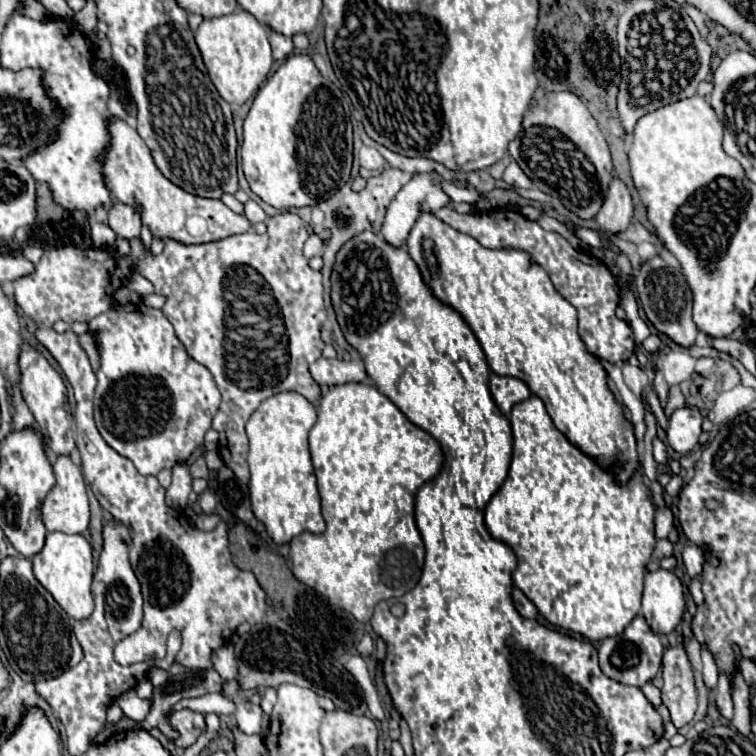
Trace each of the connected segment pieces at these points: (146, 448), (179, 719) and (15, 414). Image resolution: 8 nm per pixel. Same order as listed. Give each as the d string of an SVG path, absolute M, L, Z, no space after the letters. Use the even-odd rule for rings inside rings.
M144 303L114 305L110 311L92 319L88 331L96 339L100 353L94 419L104 441L120 455L128 457L142 475L158 475L158 471L186 461L192 451L204 443L204 433L210 429L212 417L220 405L220 391L210 371L186 353L164 313Z
M182 709L182 711L172 713L170 723L180 733L180 737L174 741L174 745L178 747L190 747L194 739L206 731L204 715L192 709Z
M14 385L10 389L12 393L12 427L14 429L24 429L24 427L34 427L34 417L28 409L28 405L24 403L22 395L20 395L20 389Z

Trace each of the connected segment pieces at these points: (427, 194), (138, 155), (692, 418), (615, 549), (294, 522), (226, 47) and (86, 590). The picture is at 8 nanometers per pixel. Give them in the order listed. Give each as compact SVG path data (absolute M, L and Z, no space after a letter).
M432 173L414 175L390 203L386 219L382 223L382 237L390 245L404 245L420 209L436 211L446 207L450 201L452 199L444 193L442 183L434 179Z
M110 115L108 133L108 151L104 151L102 155L104 183L118 201L130 203L140 211L142 223L150 227L152 235L162 239L178 239L180 243L208 243L252 229L252 223L246 219L246 215L234 213L220 199L192 195L168 181L160 173L160 169L154 167L154 159L146 143L140 139L136 129L132 129L124 119Z
M682 407L672 413L668 419L668 445L680 453L686 455L698 445L698 437L702 433L702 415L696 407Z
M530 395L526 401L520 401L512 407L510 411L510 425L512 425L512 433L514 433L514 455L512 455L512 463L510 463L510 471L506 481L502 483L502 487L494 493L494 497L488 501L486 509L484 509L484 523L488 533L506 543L518 559L518 567L514 571L514 585L538 607L538 611L556 627L580 633L582 637L590 639L590 641L602 641L606 637L614 637L620 635L624 631L624 627L638 615L640 611L640 595L642 595L642 585L644 585L644 567L652 557L656 539L654 539L654 515L656 515L656 507L652 503L652 495L648 485L644 483L644 471L636 471L628 483L618 483L616 481L616 473L610 469L600 467L592 457L584 455L574 443L570 443L550 421L550 415L544 409L544 403L540 397Z
M282 391L272 399L260 403L246 423L250 439L248 465L250 465L250 501L256 519L266 525L268 535L276 543L288 543L302 531L322 533L324 517L320 513L320 495L316 475L308 449L308 433L318 419L316 405L296 395Z
M244 9L216 19L204 19L196 31L196 45L220 97L234 105L244 105L258 93L274 61L264 25L254 15L248 15L248 11Z
M52 531L46 535L46 543L40 555L32 557L36 579L52 593L56 603L74 619L84 619L94 611L92 599L92 547L84 535L66 535L60 531Z

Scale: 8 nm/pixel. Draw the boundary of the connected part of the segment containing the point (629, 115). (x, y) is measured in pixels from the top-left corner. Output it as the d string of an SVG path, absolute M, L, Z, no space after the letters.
M624 71L624 79L620 83L620 93L618 93L618 113L622 119L622 125L628 133L632 133L636 121L646 113L646 107L632 105L630 103L630 91L628 91L628 71Z

